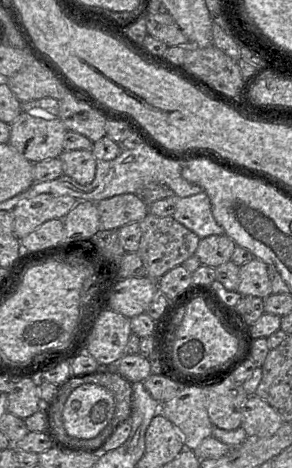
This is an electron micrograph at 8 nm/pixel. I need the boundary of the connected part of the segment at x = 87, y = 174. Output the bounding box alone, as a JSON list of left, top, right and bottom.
[58,151,97,185]

